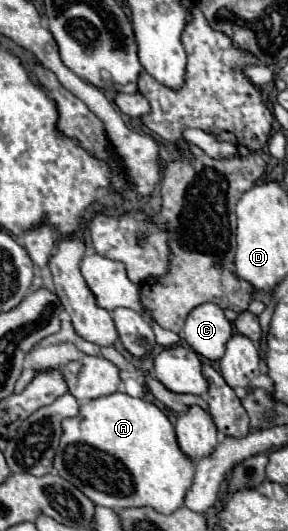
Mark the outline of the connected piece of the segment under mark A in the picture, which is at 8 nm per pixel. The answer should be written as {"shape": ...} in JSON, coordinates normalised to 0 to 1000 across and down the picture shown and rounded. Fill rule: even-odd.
{"shape":[[[396,738],[382,746],[292,757],[278,765],[278,780],[222,791],[215,806],[222,817],[188,859],[188,881],[215,900],[285,923],[326,949],[389,960],[521,953],[563,968],[597,968],[639,949],[646,919],[660,919],[660,904],[674,904],[674,866],[660,866],[660,859],[618,844],[604,802],[542,761],[493,750],[458,750],[431,738]]]}

